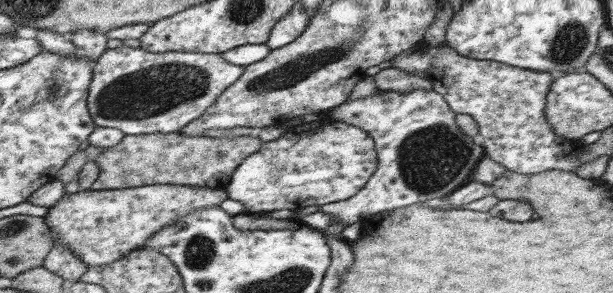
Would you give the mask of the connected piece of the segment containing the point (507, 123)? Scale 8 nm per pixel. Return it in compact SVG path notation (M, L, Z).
M445 42L437 47L433 56L432 74L428 75L432 82L432 90L444 96L448 106L457 114L469 115L478 128L477 138L481 142L483 151L489 159L500 163L505 170L520 174L536 174L547 170L563 170L573 172L577 169L577 162L572 163L574 156L585 146L580 140L570 140L553 133L545 117L544 107L547 102L548 87L553 77L549 72L531 71L530 69L510 66L487 60L468 59L461 56Z

